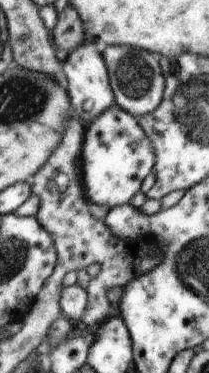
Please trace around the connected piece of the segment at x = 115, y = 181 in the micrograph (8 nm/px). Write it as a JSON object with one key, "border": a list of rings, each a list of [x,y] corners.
{"border":[[[116,105],[87,126],[80,159],[80,179],[84,181],[86,197],[91,204],[104,205],[108,209],[129,204],[154,163],[150,140],[142,131],[139,120]]]}

